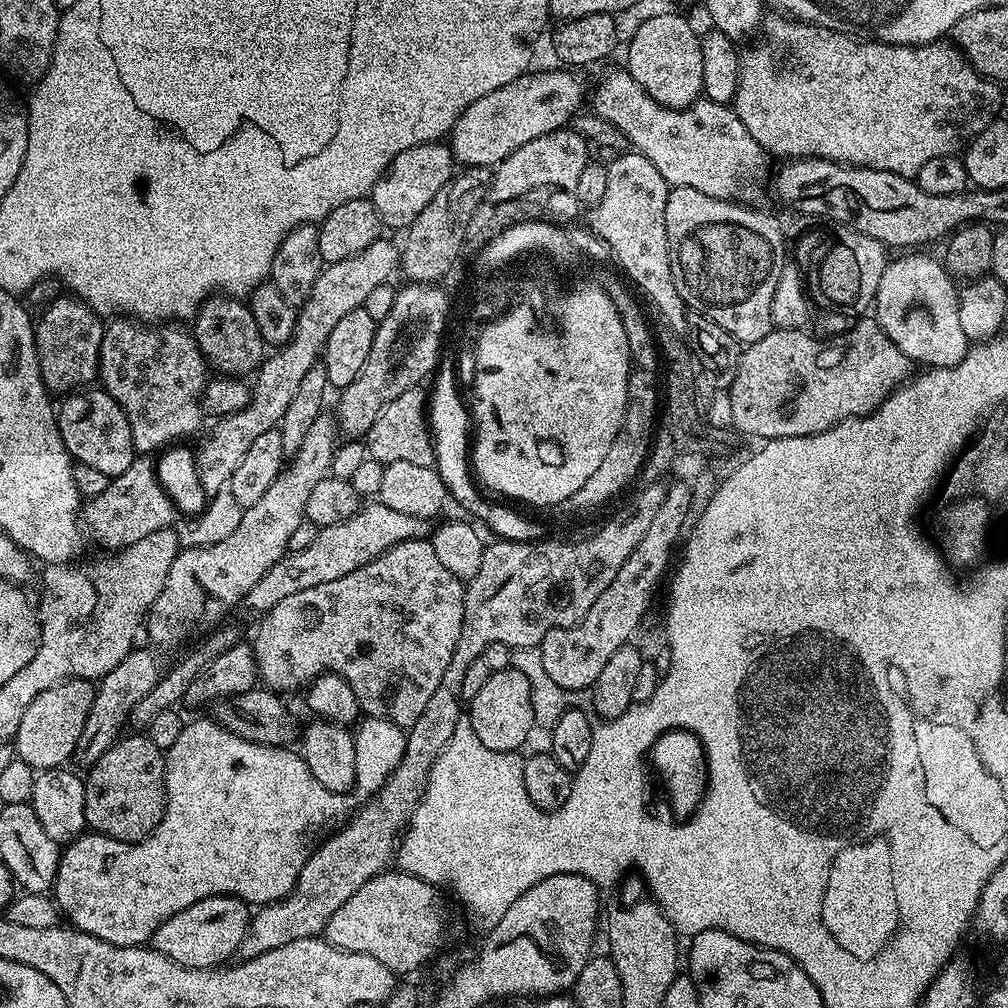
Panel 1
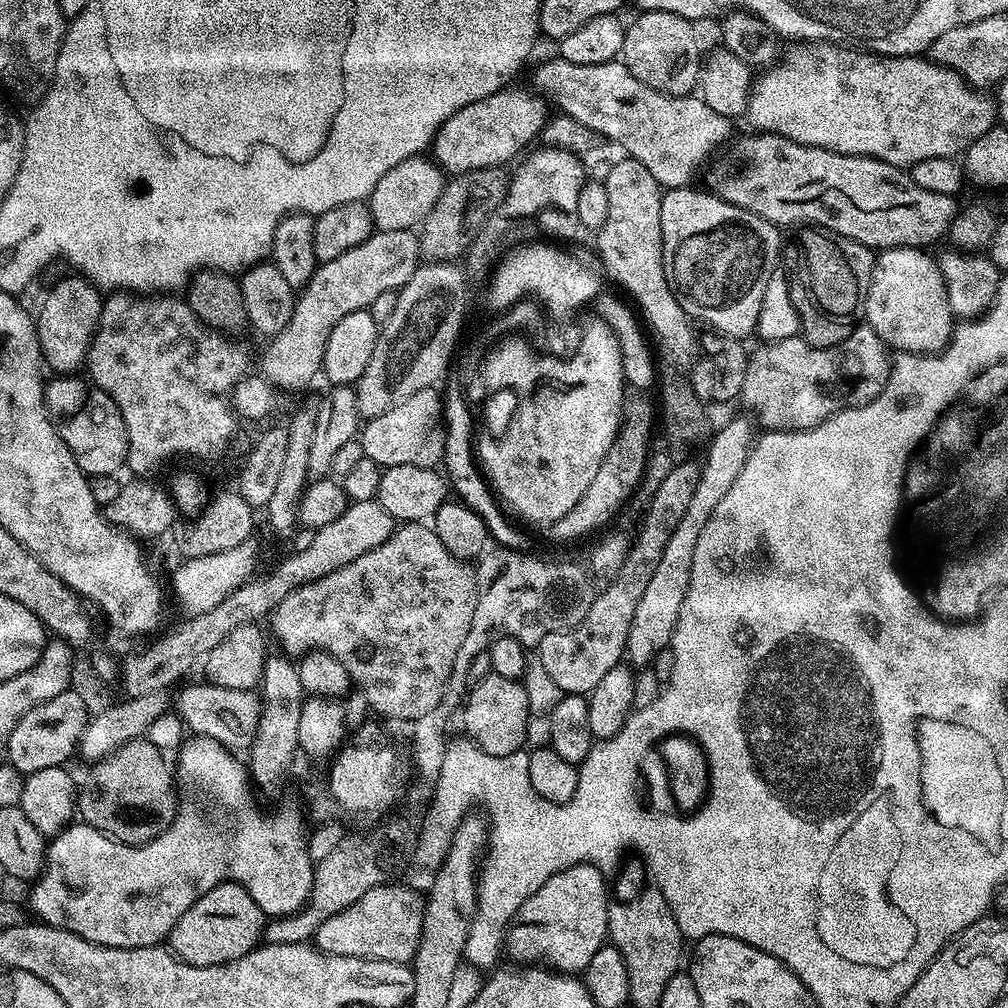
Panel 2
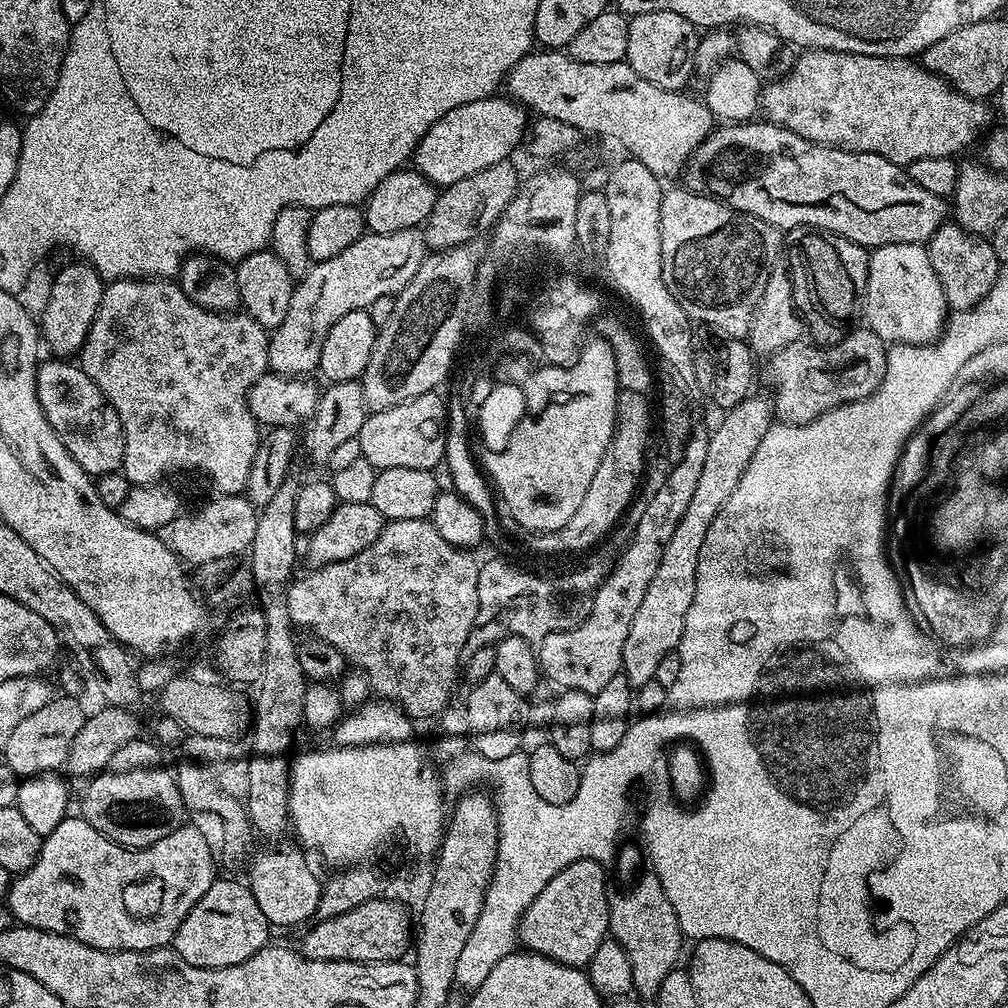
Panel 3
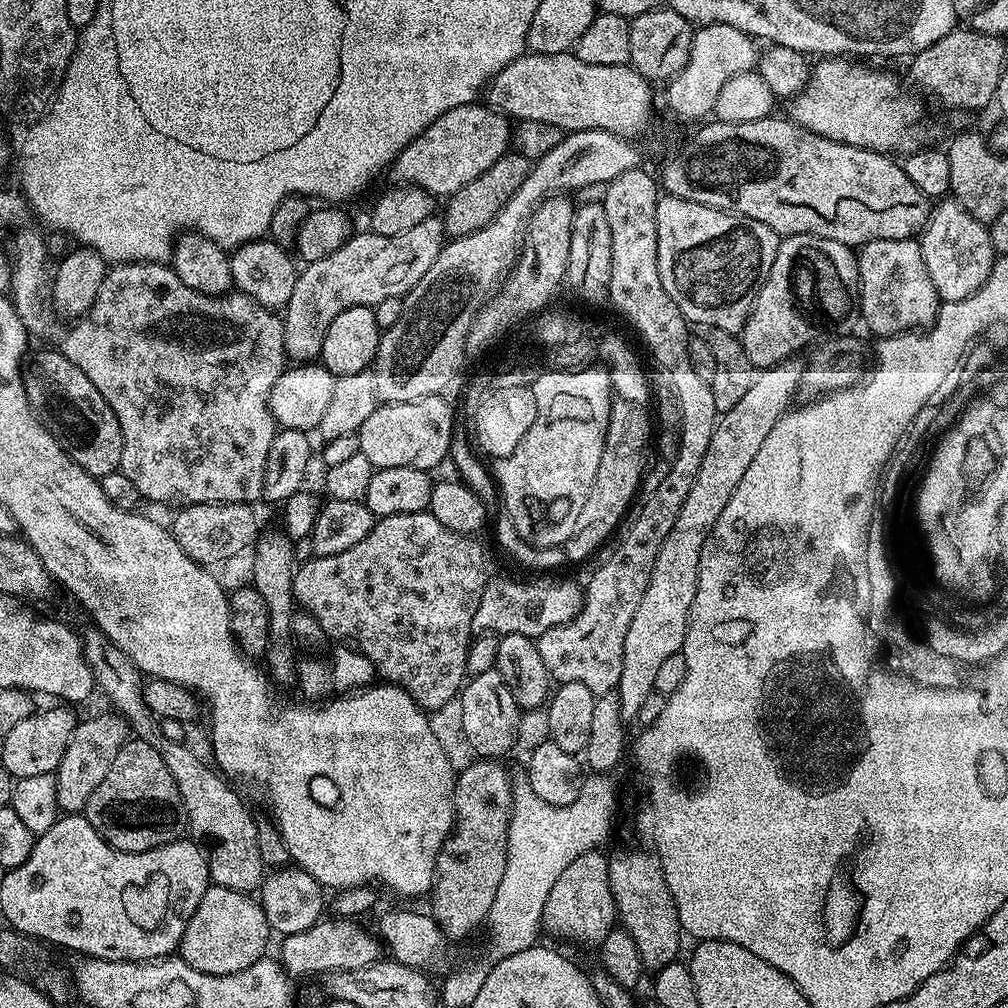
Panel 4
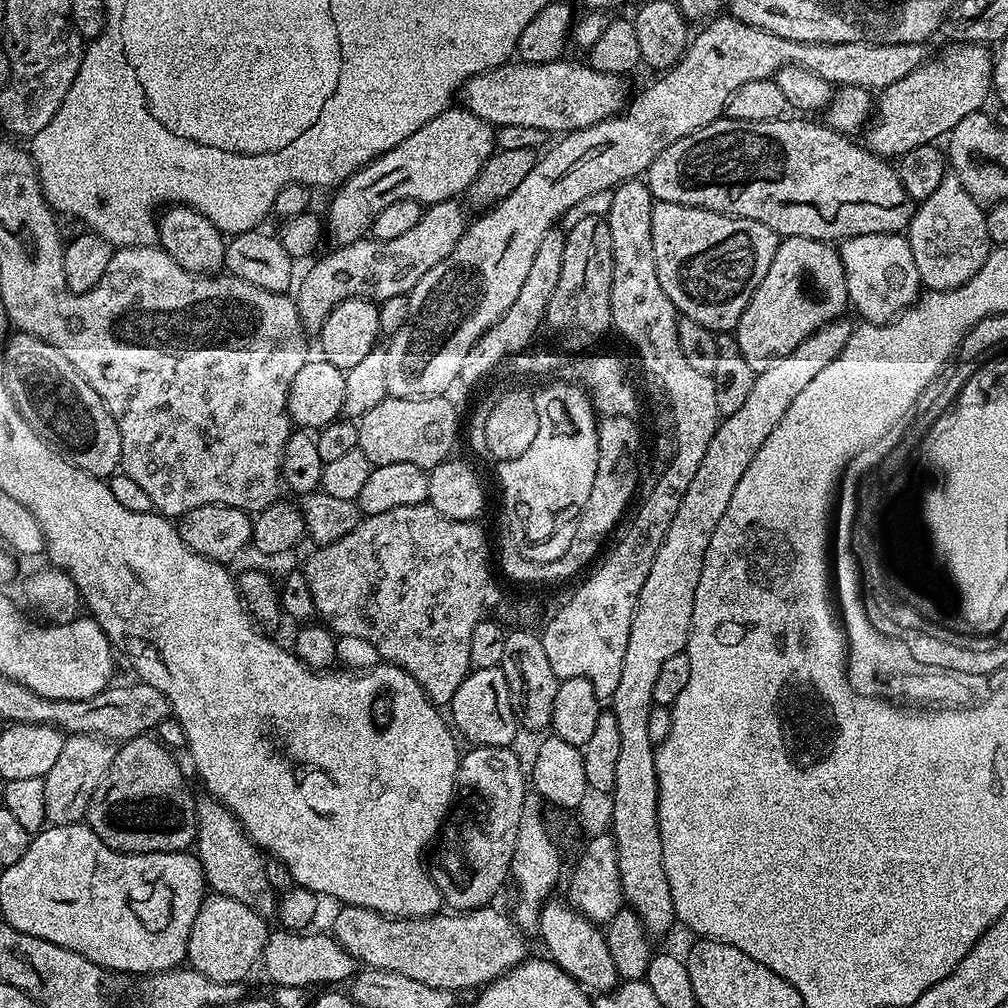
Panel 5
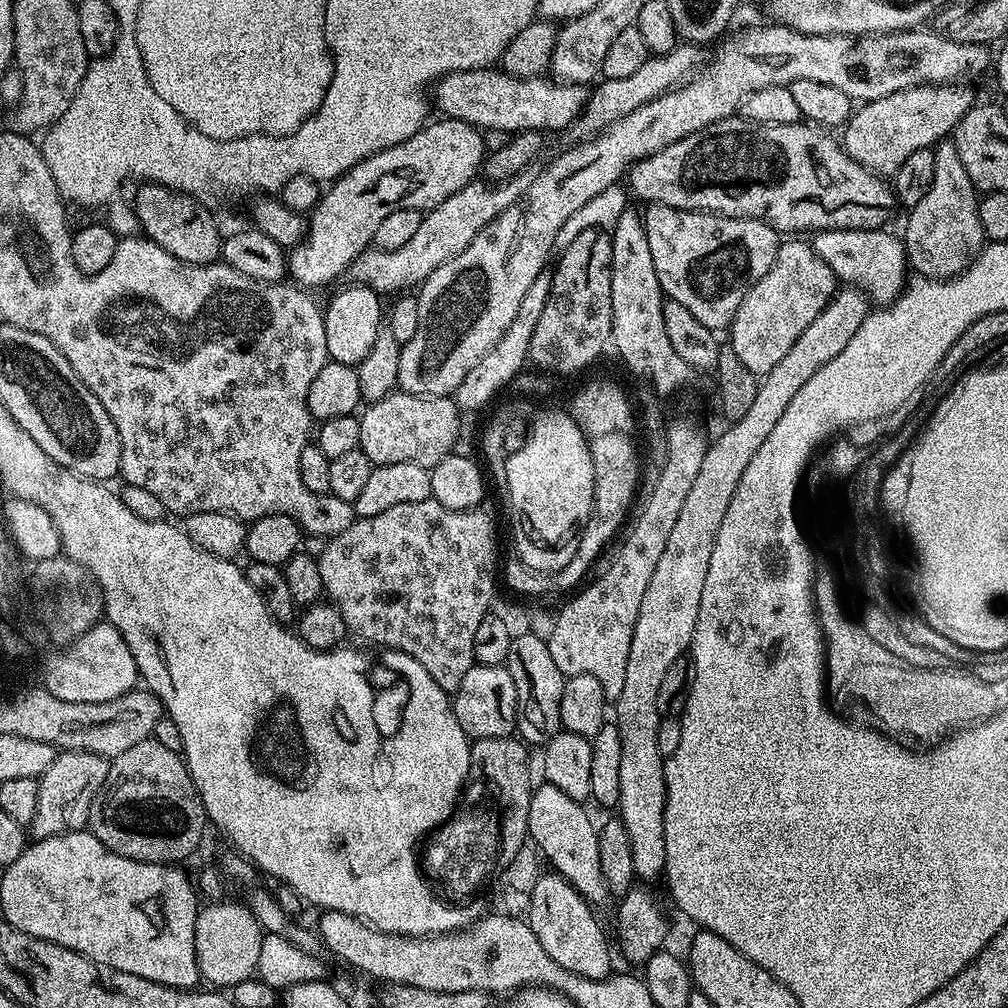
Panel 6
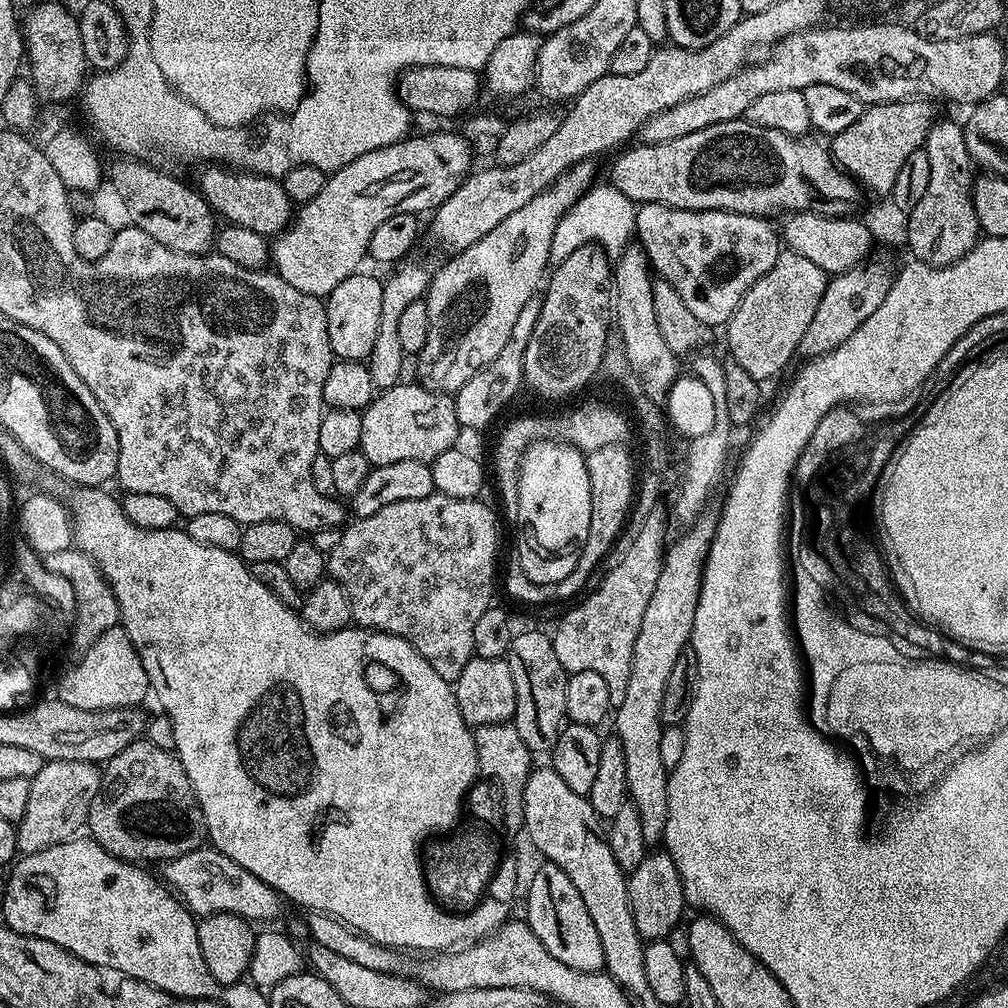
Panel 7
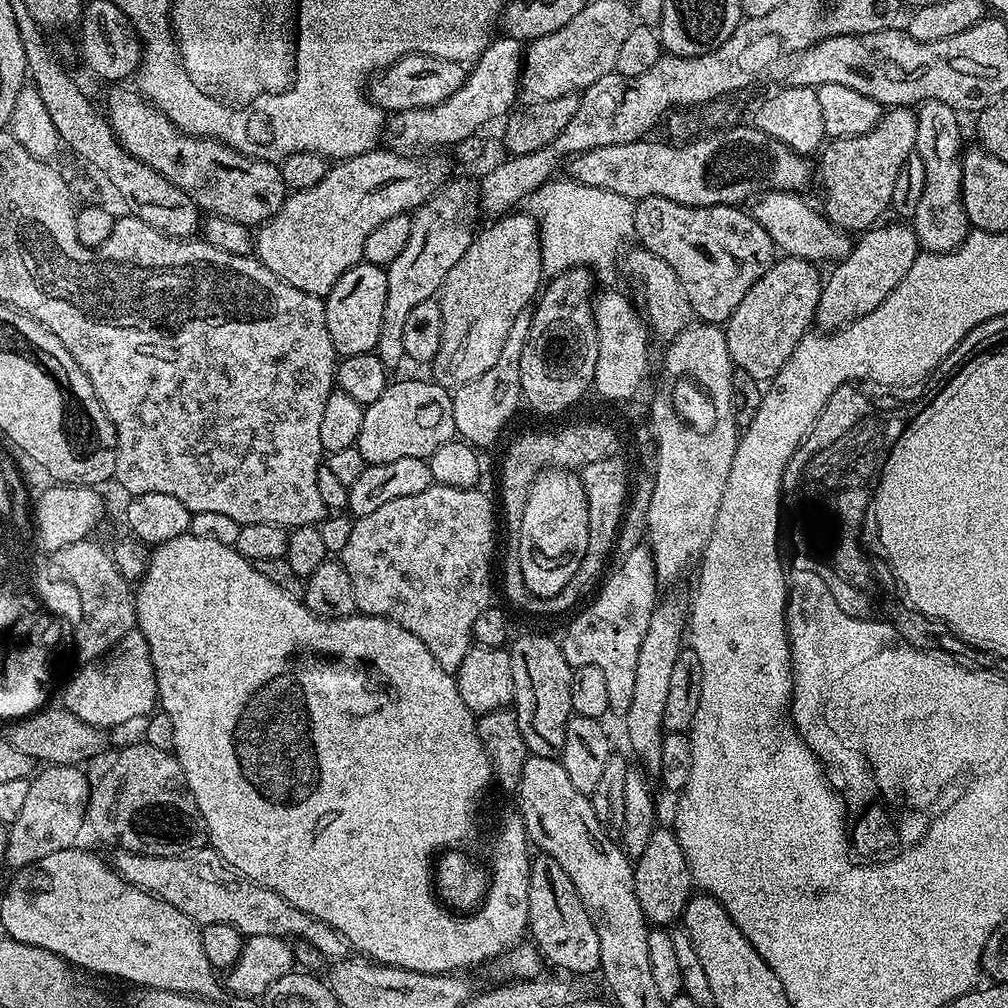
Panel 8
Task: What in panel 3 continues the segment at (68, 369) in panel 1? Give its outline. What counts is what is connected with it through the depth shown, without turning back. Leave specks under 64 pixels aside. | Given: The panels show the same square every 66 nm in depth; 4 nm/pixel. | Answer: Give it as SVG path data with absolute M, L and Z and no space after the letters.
M87 262L68 264L52 280L52 289L48 292L48 301L44 304L44 313L38 316L38 327L45 345L52 347L51 355L56 358L72 358L79 353L86 342L90 326L100 309L104 297L106 281L96 273L96 269Z

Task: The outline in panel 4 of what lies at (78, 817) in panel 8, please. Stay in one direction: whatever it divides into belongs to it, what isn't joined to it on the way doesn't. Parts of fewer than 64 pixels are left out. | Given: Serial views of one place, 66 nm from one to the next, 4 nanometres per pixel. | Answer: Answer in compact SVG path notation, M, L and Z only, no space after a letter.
M119 714L112 716L92 716L89 720L81 719L76 725L74 734L66 746L66 754L62 754L62 762L55 770L58 786L58 806L61 813L80 814L90 802L90 794L98 790L98 782L110 774L110 766L114 766L114 758L118 758L118 750L130 739L128 721Z

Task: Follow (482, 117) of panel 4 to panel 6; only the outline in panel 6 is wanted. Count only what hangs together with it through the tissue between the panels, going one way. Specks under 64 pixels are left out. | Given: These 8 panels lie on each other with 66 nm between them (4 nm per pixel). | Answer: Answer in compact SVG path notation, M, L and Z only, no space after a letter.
M439 119L425 123L406 142L358 162L327 185L307 217L303 241L291 249L286 260L287 271L297 285L313 290L345 273L357 257L369 251L374 230L386 214L403 208L433 208L477 179L486 159L481 129L461 120Z

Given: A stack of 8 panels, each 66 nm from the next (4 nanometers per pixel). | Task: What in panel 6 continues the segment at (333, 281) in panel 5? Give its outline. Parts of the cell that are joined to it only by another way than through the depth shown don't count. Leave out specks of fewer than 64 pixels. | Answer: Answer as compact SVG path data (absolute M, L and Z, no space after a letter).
M525 170L496 183L484 178L471 180L466 186L462 186L462 190L458 190L458 194L450 194L446 202L423 213L422 226L418 226L418 231L410 237L406 246L398 246L398 250L389 252L369 250L357 257L350 267L350 275L356 279L353 281L381 294L400 294L405 290L415 289L423 284L430 273L438 270L442 262L462 254L462 250L466 250L466 246L470 246L476 235L490 222L494 222L496 216L501 216L510 206L514 206L514 202L518 202L524 191L531 186L532 178L533 173Z

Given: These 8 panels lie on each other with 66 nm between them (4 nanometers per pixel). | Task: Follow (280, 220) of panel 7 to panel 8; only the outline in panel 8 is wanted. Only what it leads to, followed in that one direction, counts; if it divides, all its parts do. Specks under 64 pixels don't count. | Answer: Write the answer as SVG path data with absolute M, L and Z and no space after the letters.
M139 91L112 92L108 96L106 117L113 134L134 158L158 170L178 186L205 213L249 226L259 226L282 210L286 189L275 163L255 160L220 140L190 136L175 128Z

